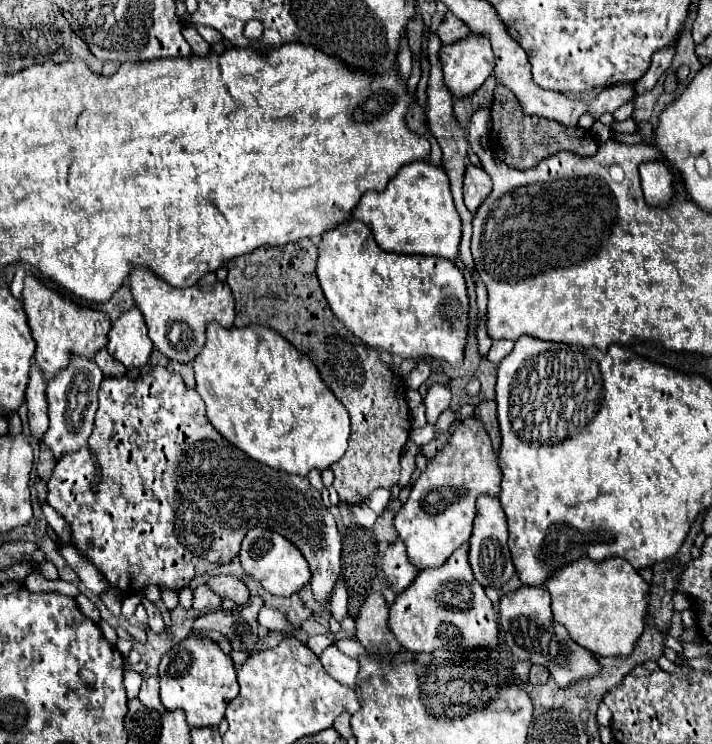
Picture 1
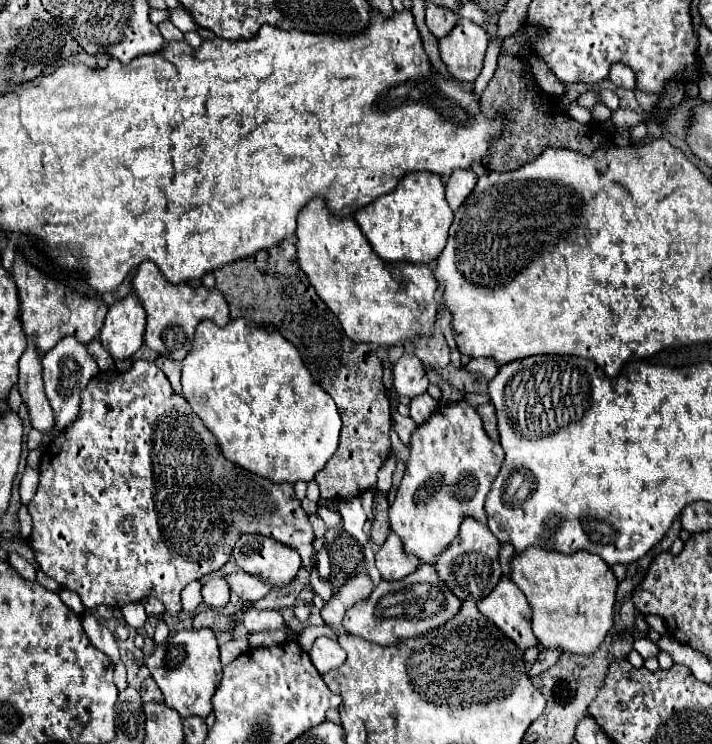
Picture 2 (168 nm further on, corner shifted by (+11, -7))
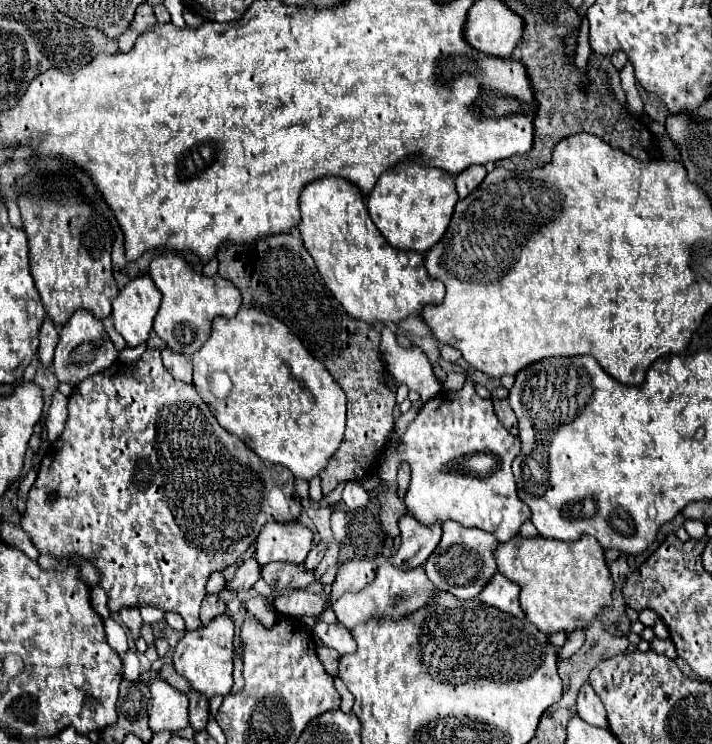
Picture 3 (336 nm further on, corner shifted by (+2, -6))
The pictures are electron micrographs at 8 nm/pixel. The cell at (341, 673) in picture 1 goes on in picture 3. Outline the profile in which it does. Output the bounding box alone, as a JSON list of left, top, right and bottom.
[314,622,356,656]

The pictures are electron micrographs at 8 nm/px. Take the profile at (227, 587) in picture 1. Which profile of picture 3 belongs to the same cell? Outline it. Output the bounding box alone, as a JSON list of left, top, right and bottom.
[260,562,314,592]

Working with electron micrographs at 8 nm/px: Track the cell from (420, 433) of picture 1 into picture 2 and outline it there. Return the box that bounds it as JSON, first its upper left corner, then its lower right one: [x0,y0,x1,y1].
[389,399,503,563]

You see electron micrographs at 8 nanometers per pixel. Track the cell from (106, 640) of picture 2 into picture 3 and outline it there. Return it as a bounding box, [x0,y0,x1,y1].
[104,618,128,656]

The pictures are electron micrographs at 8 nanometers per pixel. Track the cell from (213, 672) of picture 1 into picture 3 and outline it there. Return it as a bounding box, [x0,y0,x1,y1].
[174,616,234,700]

